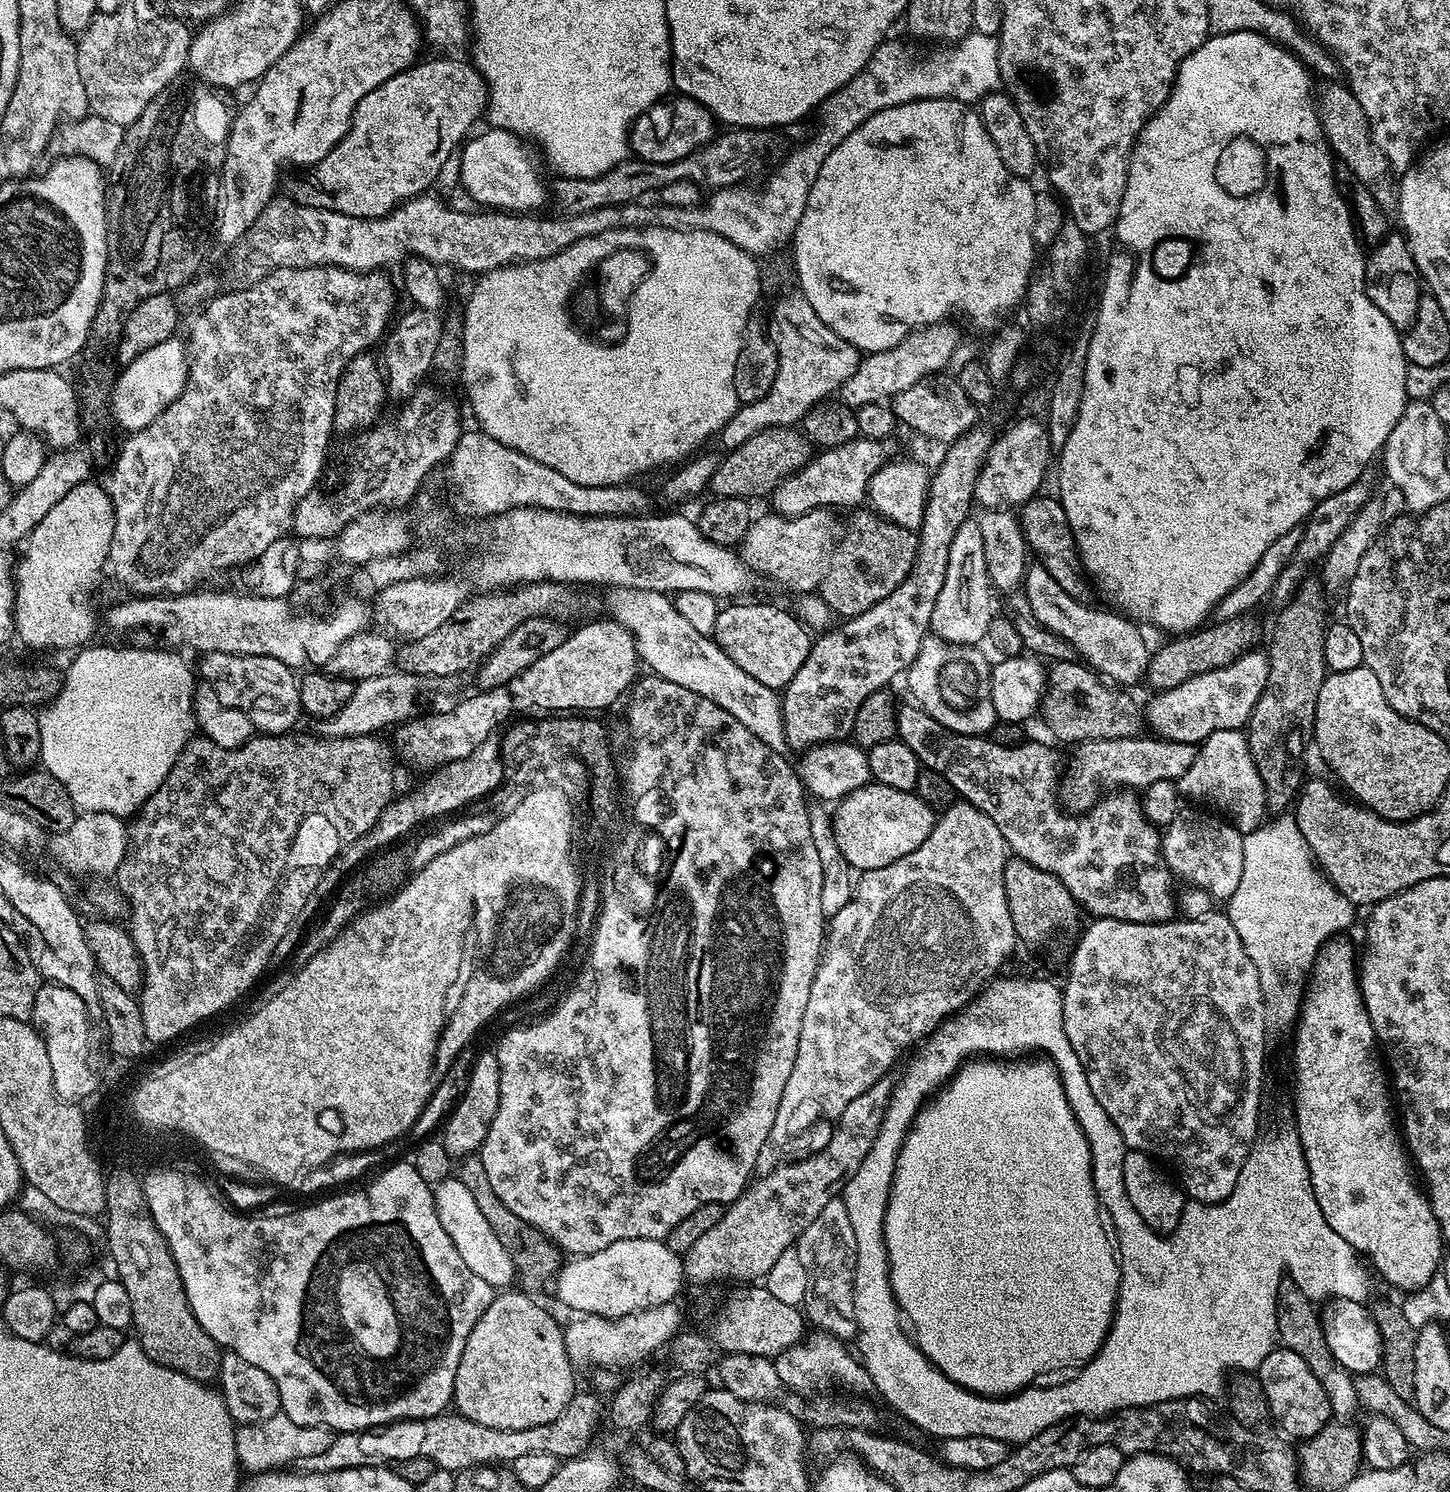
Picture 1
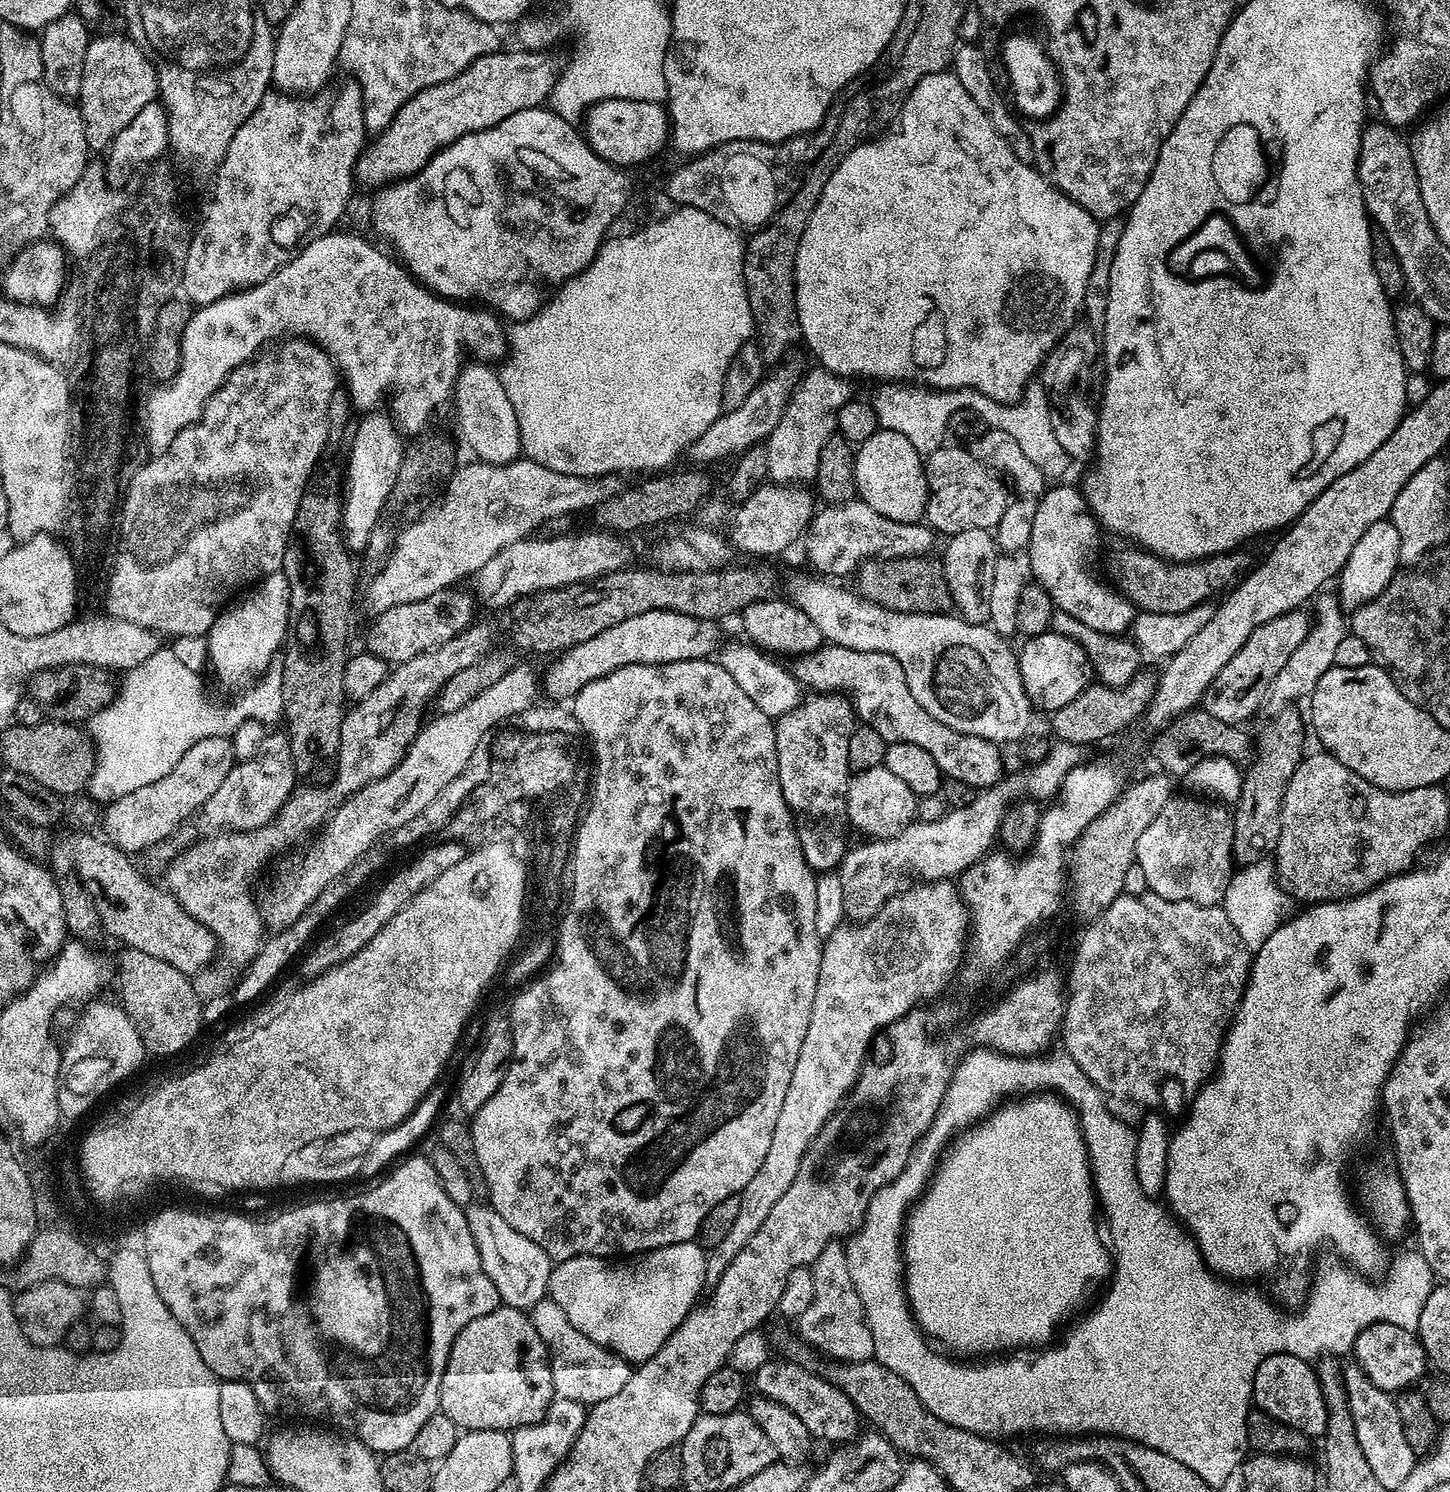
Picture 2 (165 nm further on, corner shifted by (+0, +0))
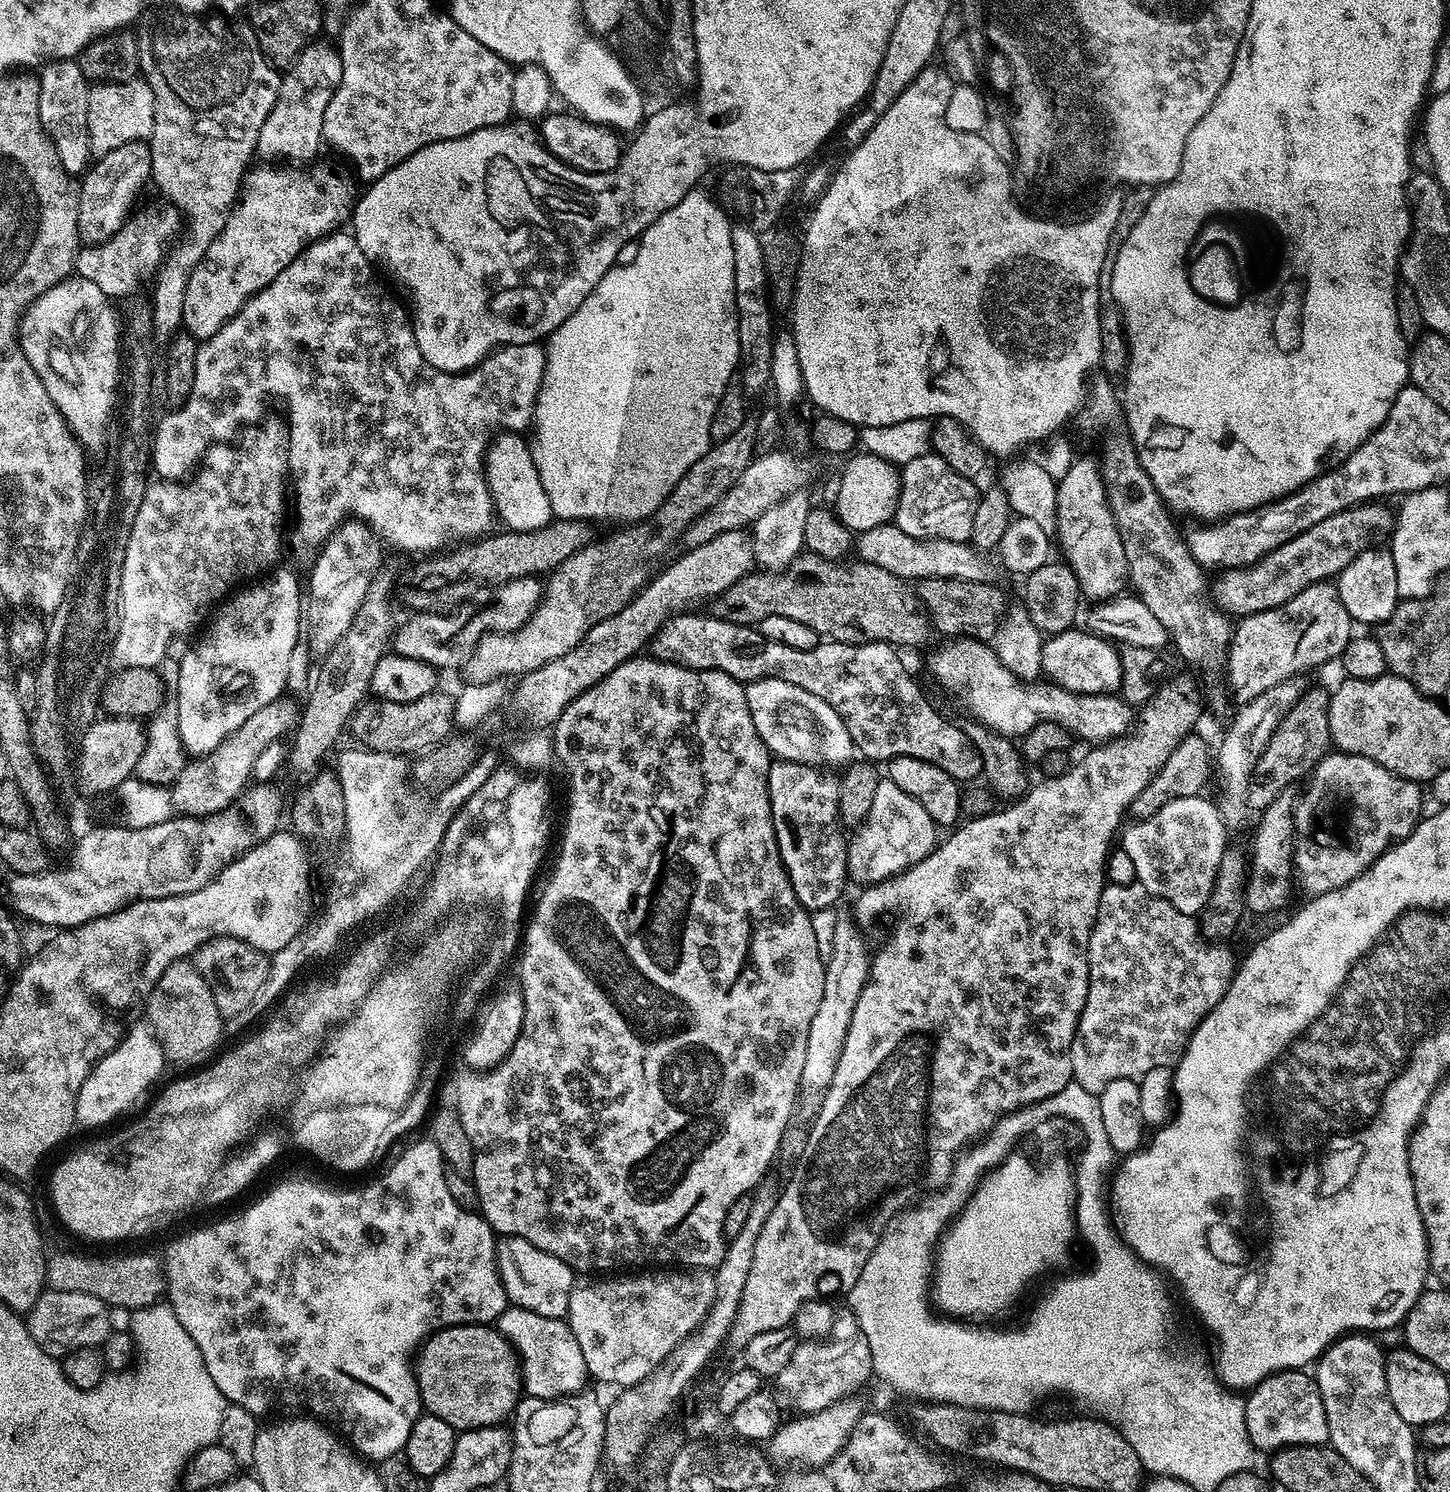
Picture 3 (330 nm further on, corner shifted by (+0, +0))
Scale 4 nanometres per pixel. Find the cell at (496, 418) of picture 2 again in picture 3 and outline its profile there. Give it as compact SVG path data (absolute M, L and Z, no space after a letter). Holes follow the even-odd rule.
M501 432L488 447L486 457L486 475L488 488L492 491L492 505L495 515L509 532L529 532L542 530L542 526L551 524L554 517L550 510L550 498L542 490L542 478L534 466L532 448L524 441L523 435L514 432Z

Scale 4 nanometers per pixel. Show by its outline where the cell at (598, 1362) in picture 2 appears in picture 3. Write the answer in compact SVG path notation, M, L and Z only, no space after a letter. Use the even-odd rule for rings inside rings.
M509 1306L500 1315L498 1331L518 1357L522 1388L529 1397L554 1401L585 1391L587 1384L584 1383L590 1380L586 1358L582 1358L582 1346L578 1346L578 1338L574 1338L563 1319L546 1318L534 1314L534 1310Z

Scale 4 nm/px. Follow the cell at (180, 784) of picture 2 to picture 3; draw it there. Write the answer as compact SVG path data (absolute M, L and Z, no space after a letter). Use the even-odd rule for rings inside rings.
M288 694L277 697L262 710L257 710L242 726L224 740L209 755L197 759L180 769L180 775L171 785L175 811L193 818L207 818L223 813L228 803L235 801L249 787L258 754L270 746L270 742L286 737L297 726L301 705L291 700Z

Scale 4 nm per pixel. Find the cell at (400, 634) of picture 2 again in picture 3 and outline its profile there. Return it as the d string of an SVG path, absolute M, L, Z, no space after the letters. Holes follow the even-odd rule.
M523 576L517 580L511 580L495 589L492 604L485 606L481 612L476 612L460 629L453 631L452 644L432 644L432 632L428 632L428 612L416 612L412 617L395 629L391 637L391 647L395 655L406 658L418 658L422 662L432 665L437 670L443 668L463 669L464 664L470 658L470 654L476 648L476 644L488 632L513 632L523 626L534 614L534 610L544 599L545 585L540 576Z

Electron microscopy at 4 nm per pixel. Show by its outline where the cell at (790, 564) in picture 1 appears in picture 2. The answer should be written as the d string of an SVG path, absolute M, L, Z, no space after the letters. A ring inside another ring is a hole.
M853 498L847 500L844 504L834 504L831 506L824 506L813 515L812 523L810 525L810 531L807 533L806 541L808 540L808 560L813 564L815 571L819 573L821 577L824 578L844 578L840 576L844 576L849 572L849 574L855 573L857 569L859 569L860 565L864 563L866 560L897 560L898 558L906 558L907 556L928 556L931 553L932 548L932 536L934 537L934 532L931 527L927 523L919 522L911 524L910 522L898 522L891 518L886 518L883 514L878 514L877 511L873 509L873 507L868 506L866 502L859 498Z

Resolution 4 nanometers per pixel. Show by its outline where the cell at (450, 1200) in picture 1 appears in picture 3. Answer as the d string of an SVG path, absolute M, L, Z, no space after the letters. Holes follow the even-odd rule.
M506 1236L496 1245L496 1267L500 1269L500 1281L504 1284L509 1301L515 1307L534 1310L534 1314L555 1320L567 1317L570 1294L574 1287L574 1273L566 1266L566 1262L554 1258L554 1254L546 1254L546 1250L538 1250L538 1246L526 1242L526 1238Z

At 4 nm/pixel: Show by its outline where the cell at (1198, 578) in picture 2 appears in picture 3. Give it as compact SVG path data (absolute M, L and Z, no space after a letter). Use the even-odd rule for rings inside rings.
M1365 502L1342 510L1338 514L1330 514L1330 518L1322 518L1318 526L1310 526L1310 530L1290 538L1290 542L1278 546L1270 554L1262 557L1257 564L1252 564L1249 568L1225 571L1221 575L1223 577L1214 582L1216 607L1223 610L1229 617L1243 618L1250 614L1258 614L1262 610L1274 610L1274 606L1282 606L1282 602L1290 602L1294 594L1302 594L1306 586L1323 584L1339 577L1340 571L1350 566L1354 558L1358 558L1360 554L1371 548L1381 547L1391 537L1396 528L1397 513L1384 504L1387 503Z

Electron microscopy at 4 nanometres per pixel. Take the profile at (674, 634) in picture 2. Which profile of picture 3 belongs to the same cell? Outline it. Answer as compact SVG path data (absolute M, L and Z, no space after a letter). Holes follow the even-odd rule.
M696 614L674 616L661 626L656 639L650 645L651 655L655 659L669 660L671 664L681 664L687 668L718 670L741 682L774 678L794 683L811 694L818 695L823 702L834 708L849 728L850 738L865 761L887 762L899 756L909 756L946 770L946 774L950 774L958 782L972 782L975 781L972 780L975 776L981 775L982 758L978 750L974 750L966 734L958 730L955 722L936 713L935 706L924 697L915 678L904 669L904 664L896 653L899 651L893 645L821 642L814 646L814 650L794 650L792 646L782 646L782 642L770 642L770 638L763 636L755 627L735 624L715 614L692 615Z

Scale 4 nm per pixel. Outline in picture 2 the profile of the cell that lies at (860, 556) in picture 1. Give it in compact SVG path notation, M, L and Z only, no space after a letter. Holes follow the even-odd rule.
M907 556L897 560L866 560L855 573L855 591L887 612L947 613L950 608L944 565L928 556Z

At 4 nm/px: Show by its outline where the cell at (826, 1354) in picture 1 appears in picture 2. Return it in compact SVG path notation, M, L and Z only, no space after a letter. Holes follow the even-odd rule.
M769 1358L754 1373L755 1391L759 1395L770 1398L774 1402L786 1406L786 1410L798 1414L802 1426L806 1426L808 1433L817 1441L829 1440L832 1446L840 1446L861 1435L862 1417L850 1402L850 1398L846 1398L846 1394L841 1388L837 1388L835 1384L825 1380L823 1375L816 1373L815 1376L815 1371L793 1364L787 1358L779 1359Z

